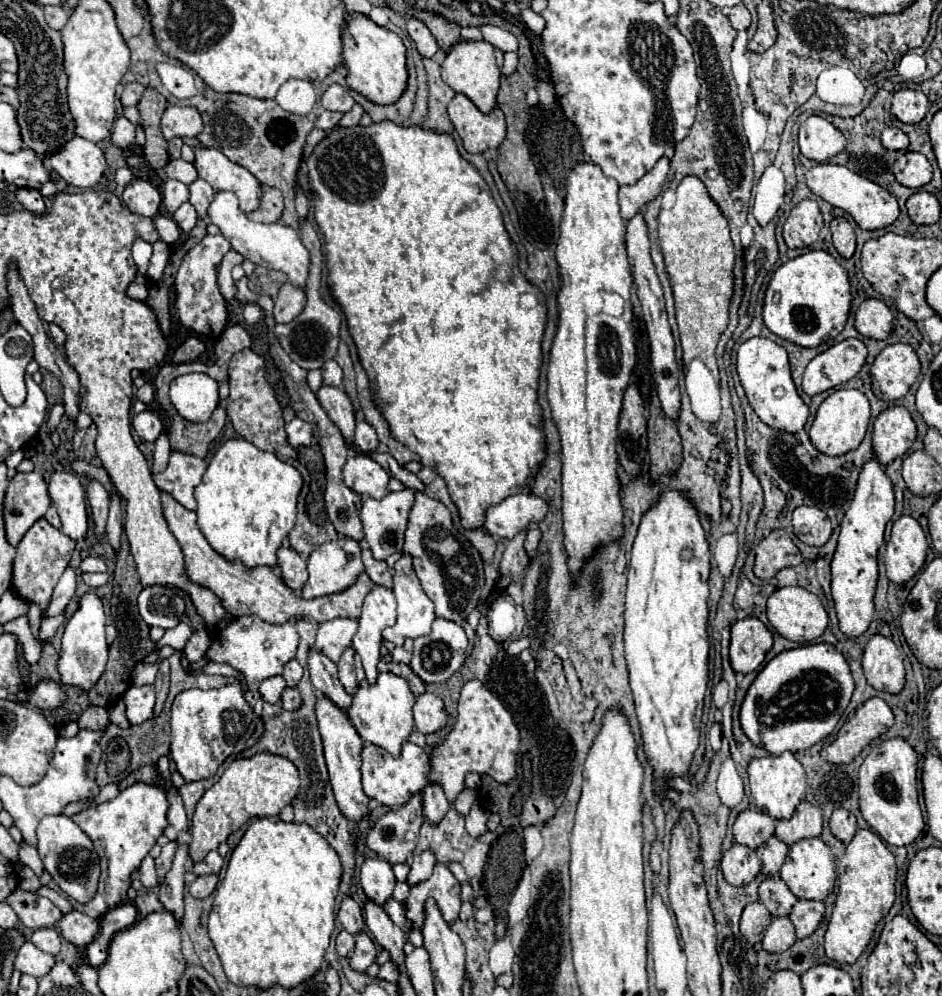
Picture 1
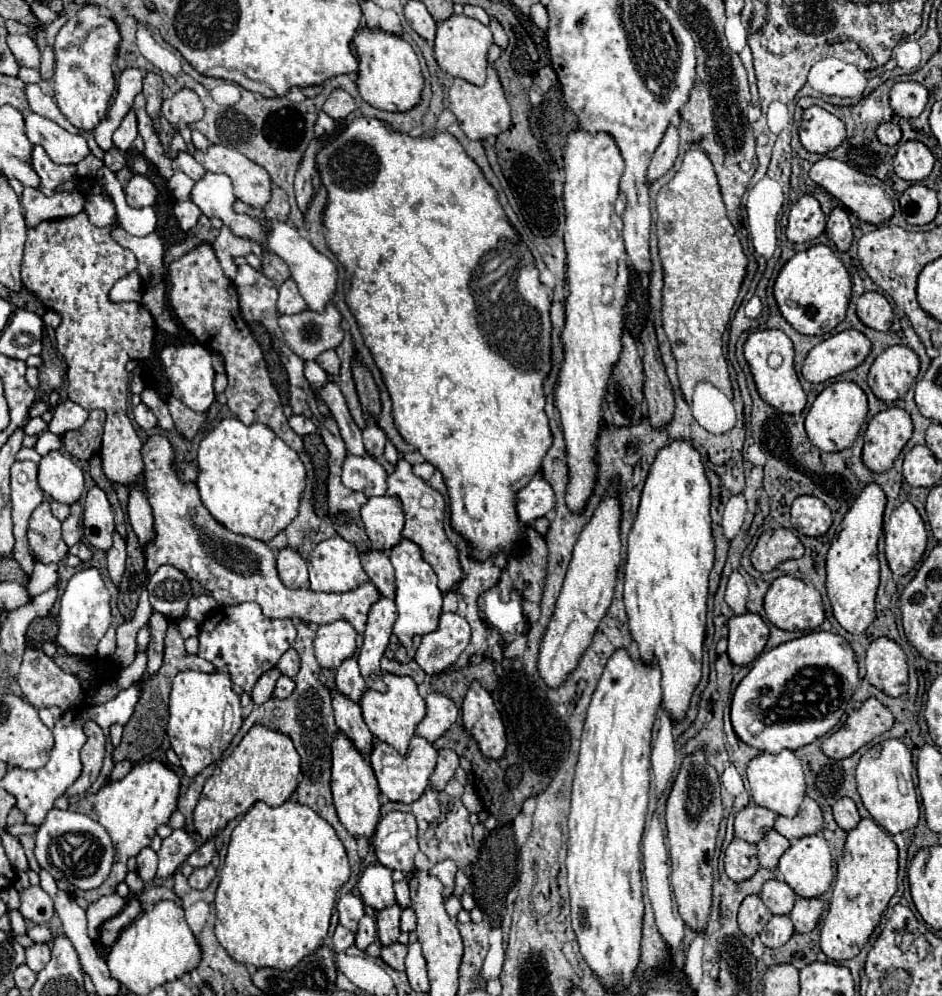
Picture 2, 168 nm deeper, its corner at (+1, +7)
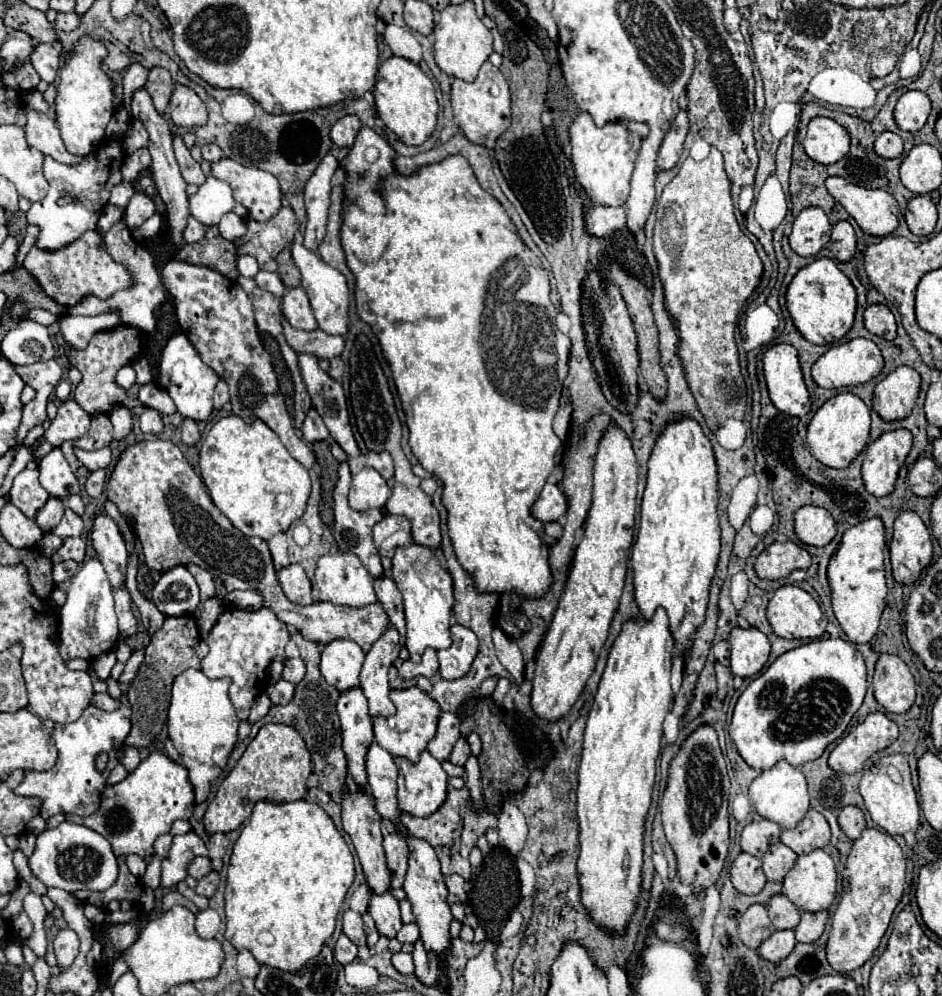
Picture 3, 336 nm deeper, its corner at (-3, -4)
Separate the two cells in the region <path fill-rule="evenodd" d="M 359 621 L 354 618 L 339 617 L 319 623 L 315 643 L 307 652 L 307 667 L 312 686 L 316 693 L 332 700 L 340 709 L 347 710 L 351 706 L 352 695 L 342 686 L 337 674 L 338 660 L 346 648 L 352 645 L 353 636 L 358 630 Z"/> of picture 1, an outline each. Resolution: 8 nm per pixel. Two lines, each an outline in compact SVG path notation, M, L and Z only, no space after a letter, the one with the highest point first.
M348 617L333 618L319 623L314 649L328 656L332 662L338 663L344 650L352 645L358 625L357 619Z
M310 647L307 652L307 667L312 686L316 693L332 700L340 709L347 710L351 706L352 695L342 686L337 674L336 663L328 656Z

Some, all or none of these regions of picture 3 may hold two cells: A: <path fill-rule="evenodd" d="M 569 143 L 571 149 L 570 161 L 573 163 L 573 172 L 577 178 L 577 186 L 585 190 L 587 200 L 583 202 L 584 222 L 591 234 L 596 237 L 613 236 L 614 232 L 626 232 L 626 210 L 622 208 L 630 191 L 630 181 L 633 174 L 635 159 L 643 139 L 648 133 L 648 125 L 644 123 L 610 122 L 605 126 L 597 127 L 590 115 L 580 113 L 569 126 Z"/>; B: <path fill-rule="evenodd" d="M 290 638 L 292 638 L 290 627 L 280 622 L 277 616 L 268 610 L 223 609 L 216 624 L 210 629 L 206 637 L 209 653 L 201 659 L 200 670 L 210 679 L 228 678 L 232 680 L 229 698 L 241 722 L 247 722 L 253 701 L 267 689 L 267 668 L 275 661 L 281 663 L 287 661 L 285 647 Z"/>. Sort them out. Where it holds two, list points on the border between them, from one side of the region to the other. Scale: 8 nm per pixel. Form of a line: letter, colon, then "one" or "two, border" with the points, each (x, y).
A: two, border (621, 207), (598, 205), (589, 206), (585, 210)
B: one

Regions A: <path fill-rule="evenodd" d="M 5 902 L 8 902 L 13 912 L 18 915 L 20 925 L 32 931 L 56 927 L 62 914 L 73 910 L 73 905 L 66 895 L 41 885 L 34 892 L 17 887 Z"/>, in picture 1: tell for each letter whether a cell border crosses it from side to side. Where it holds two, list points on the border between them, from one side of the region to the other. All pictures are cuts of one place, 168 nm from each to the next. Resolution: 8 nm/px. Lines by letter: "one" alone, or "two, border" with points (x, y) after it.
A: two, border (33, 892), (47, 897), (62, 913)

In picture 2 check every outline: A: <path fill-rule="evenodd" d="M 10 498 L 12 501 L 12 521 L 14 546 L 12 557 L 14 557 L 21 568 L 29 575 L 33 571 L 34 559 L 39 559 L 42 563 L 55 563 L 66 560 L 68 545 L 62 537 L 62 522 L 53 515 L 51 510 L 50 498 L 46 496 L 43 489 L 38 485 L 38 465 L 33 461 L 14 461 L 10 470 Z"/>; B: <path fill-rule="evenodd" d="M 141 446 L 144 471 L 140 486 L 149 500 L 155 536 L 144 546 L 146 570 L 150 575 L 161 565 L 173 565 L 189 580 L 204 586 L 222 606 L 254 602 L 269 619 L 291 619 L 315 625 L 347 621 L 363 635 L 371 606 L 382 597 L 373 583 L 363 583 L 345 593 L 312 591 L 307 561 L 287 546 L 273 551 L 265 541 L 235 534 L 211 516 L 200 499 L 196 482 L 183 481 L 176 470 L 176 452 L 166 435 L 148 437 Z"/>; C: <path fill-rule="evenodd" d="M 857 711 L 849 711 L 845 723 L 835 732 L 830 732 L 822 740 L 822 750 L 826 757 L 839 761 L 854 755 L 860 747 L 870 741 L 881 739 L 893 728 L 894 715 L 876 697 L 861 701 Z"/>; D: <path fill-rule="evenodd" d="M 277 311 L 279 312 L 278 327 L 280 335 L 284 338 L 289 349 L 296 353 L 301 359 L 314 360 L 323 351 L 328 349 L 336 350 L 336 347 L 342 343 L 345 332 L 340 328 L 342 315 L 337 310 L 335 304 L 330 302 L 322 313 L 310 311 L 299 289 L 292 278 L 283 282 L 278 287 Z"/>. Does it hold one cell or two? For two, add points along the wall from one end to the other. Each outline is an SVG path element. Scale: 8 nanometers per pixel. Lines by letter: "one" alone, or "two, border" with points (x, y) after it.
A: two, border (47, 497), (30, 513), (28, 518), (27, 542), (30, 554), (34, 558)
B: two, border (275, 552), (276, 573), (280, 580), (288, 588), (308, 588)
C: one
D: two, border (308, 308), (296, 313), (279, 314)

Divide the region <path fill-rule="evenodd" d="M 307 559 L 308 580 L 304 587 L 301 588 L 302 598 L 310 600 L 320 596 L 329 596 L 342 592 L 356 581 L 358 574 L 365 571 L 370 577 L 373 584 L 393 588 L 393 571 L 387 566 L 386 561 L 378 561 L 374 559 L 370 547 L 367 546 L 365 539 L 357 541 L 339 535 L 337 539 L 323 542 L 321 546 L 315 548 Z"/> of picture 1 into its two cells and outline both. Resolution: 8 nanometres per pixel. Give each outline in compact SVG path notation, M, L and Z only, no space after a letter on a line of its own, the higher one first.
M339 535L335 540L323 542L306 559L308 580L301 588L301 597L305 600L342 592L356 581L358 574L365 571L361 558L361 543L344 535Z
M365 539L361 543L361 558L366 574L370 577L373 584L393 588L393 571L387 566L386 561L378 561L374 559L370 547L367 546Z

